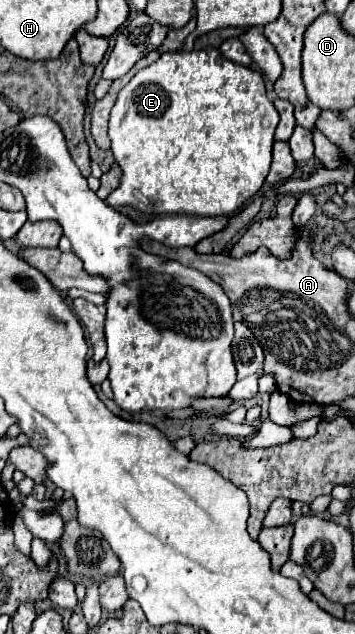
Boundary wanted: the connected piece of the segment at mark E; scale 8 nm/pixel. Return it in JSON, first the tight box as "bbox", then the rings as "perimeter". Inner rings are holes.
{"bbox":[107,48,279,216],"perimeter":[[[215,48],[165,52],[157,62],[139,70],[119,92],[111,110],[109,138],[115,162],[121,166],[121,184],[107,196],[109,206],[139,208],[145,214],[229,216],[259,192],[271,168],[273,134],[279,114],[267,98],[259,70],[235,64]]]}

